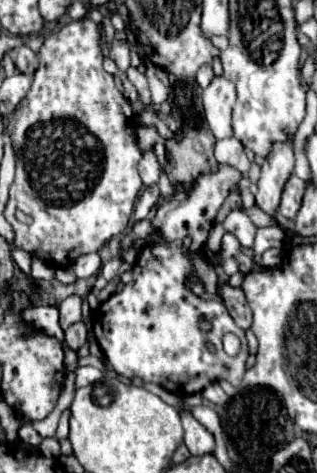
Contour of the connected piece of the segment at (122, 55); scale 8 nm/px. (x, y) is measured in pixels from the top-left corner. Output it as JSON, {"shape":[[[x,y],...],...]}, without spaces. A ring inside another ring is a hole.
{"shape":[[[114,39],[112,45],[110,45],[110,59],[114,59],[116,65],[122,71],[126,71],[130,67],[130,49],[128,49],[128,43],[120,41],[120,39]]]}

